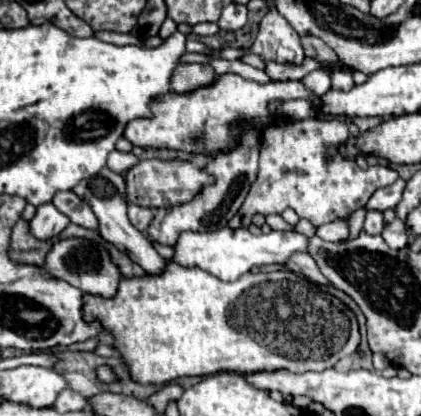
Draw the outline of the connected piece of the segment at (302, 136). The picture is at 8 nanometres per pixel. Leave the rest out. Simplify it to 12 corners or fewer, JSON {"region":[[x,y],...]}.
{"region":[[347,122],[269,128],[257,180],[239,208],[293,208],[321,226],[363,208],[399,178],[361,170],[327,146]]}

